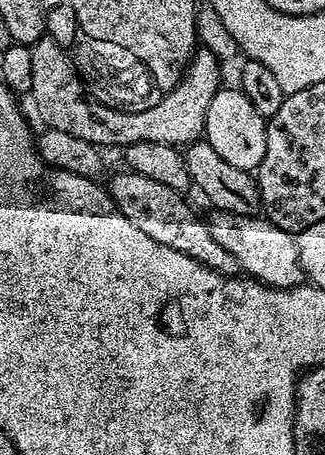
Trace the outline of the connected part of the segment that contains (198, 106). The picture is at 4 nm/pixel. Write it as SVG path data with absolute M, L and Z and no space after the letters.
M47 35L30 46L32 51L32 87L34 105L42 116L42 125L47 129L68 131L76 139L90 141L93 145L119 145L147 141L168 143L185 147L191 141L199 140L206 131L208 103L217 95L222 81L222 69L218 57L210 49L199 48L185 66L183 75L175 89L163 92L153 103L135 113L121 113L112 107L99 105L91 99L78 72L74 70L67 50L53 37Z

